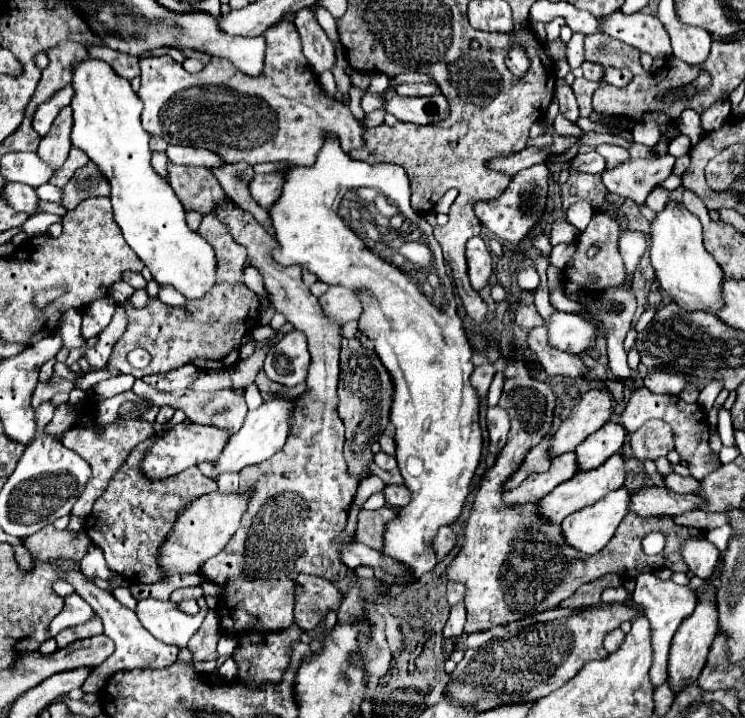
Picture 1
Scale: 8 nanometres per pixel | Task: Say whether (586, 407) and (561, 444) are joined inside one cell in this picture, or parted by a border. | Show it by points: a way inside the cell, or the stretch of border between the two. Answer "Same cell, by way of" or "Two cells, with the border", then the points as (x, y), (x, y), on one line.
Same cell, by way of (566, 443)

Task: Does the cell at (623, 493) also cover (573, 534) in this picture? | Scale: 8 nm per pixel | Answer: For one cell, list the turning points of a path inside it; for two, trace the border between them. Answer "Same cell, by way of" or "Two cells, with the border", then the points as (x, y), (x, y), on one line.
Same cell, by way of (600, 520)

